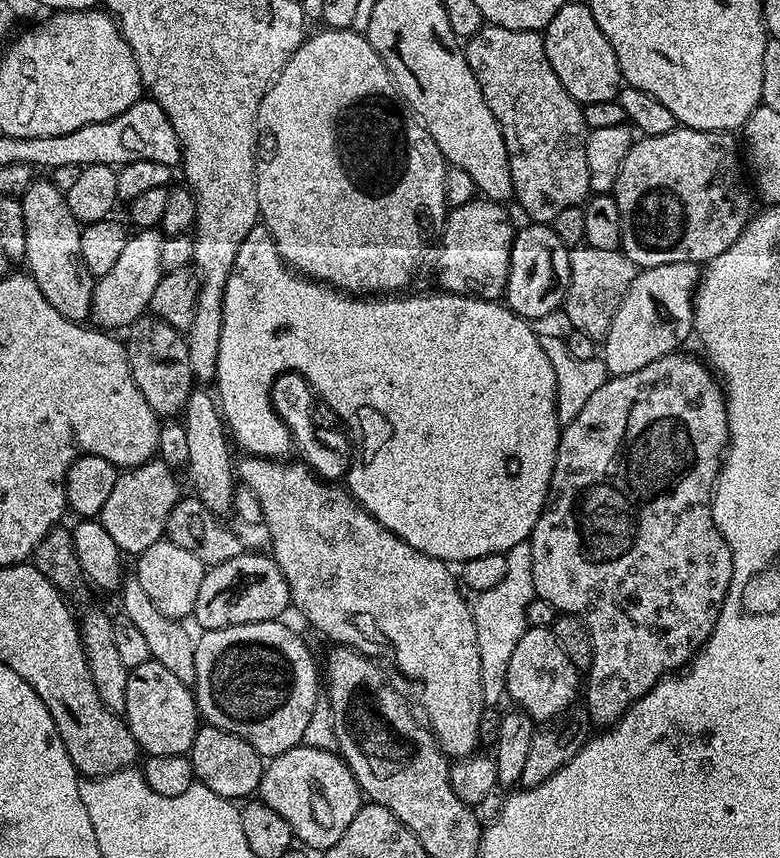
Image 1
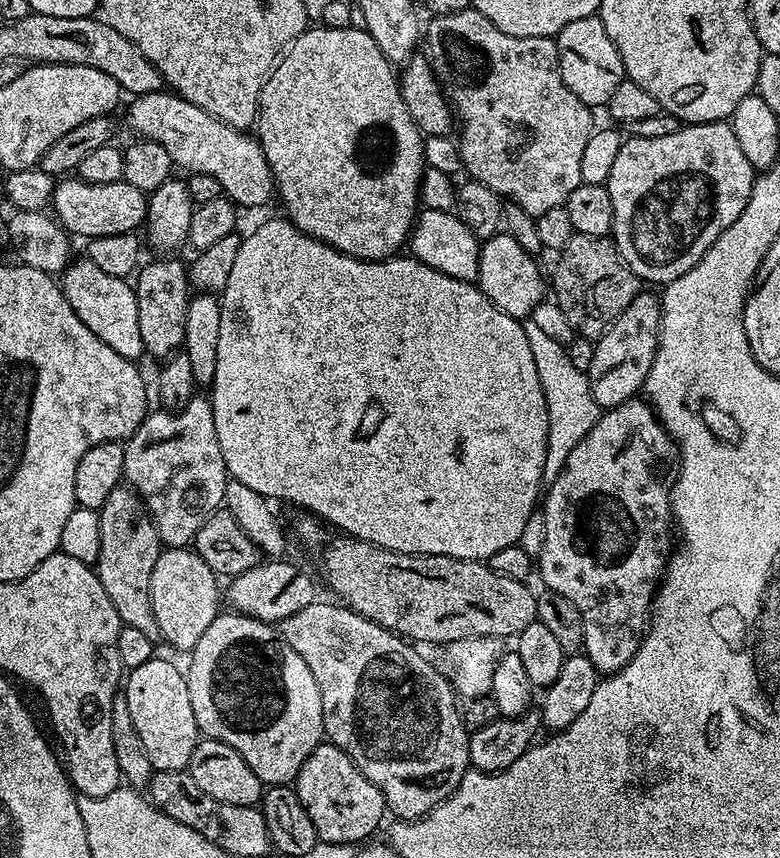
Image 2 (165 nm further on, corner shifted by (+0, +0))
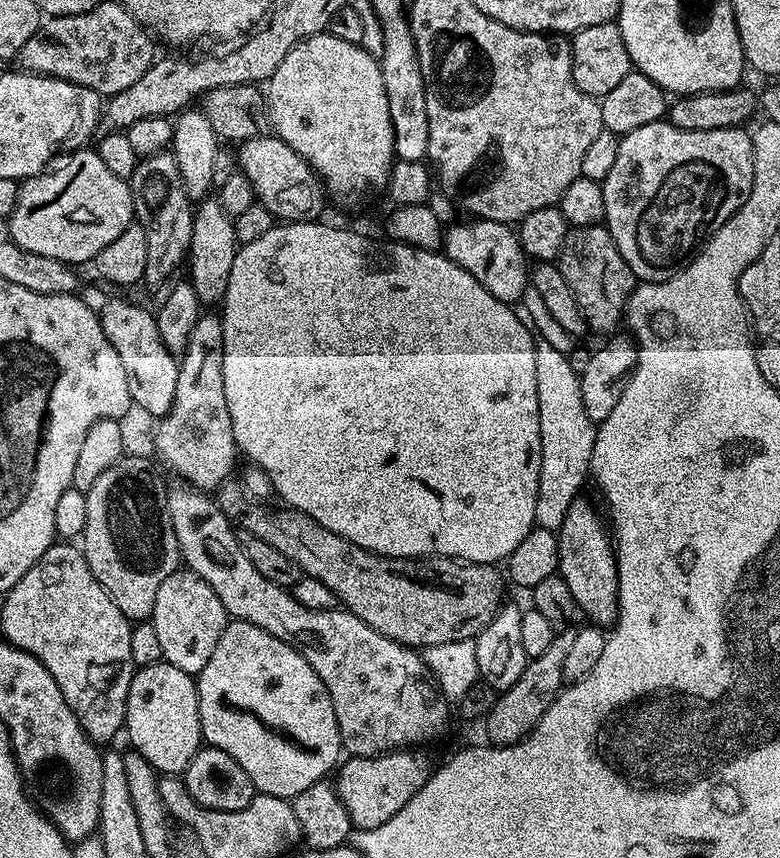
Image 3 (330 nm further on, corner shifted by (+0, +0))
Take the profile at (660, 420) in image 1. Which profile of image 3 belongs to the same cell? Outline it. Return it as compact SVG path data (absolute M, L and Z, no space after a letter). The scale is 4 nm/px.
M578 498L566 510L566 518L558 529L559 575L570 586L574 602L581 613L589 616L596 626L612 626L620 615L618 590L618 570L616 569L616 550L609 525L605 517L596 513L596 508L585 498Z

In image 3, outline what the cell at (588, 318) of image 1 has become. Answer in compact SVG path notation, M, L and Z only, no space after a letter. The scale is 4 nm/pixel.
M591 224L581 228L569 227L558 263L562 270L562 278L570 282L570 290L574 290L574 298L578 298L578 306L586 318L589 329L593 333L611 333L615 329L612 327L619 320L621 323L625 319L628 300L636 289L638 277L630 270L626 258L622 258L607 227L604 224Z

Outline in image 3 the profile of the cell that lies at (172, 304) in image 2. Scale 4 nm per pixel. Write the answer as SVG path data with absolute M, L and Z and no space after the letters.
M168 150L143 157L134 170L130 187L135 223L140 224L146 233L146 274L143 283L152 288L159 284L167 285L188 259L194 211L193 201L188 199L188 191L184 189L176 157Z

